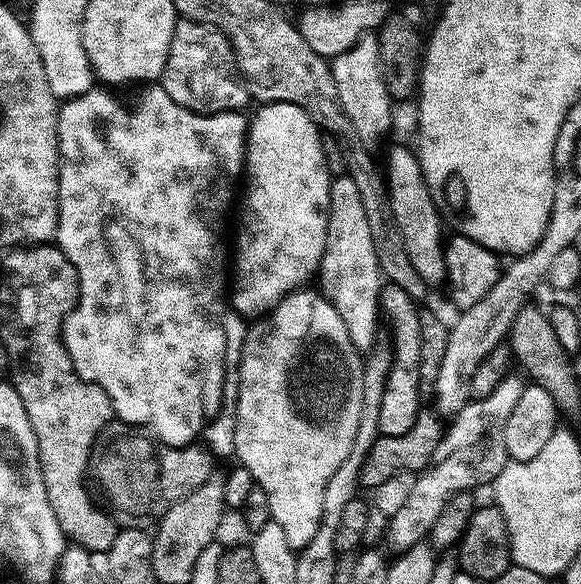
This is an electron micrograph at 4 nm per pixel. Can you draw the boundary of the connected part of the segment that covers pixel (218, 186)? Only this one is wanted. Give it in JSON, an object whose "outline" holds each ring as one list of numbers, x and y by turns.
{"outline":[[150,84,146,90,134,102,134,110,129,110,126,106,121,106,113,98,111,91,106,88,91,88,75,98,65,99,58,108,58,233,56,235,56,245,61,250,64,257,74,266,74,271,78,277,78,305,67,316,62,327,62,336,66,344,66,351,74,362,74,370,86,382,98,386,110,398,110,405,114,407,114,412,119,422,125,422,127,426,141,428,149,432,163,446,189,446,203,433,206,425,219,411,223,405,224,394,222,394,222,381,226,378,226,330,222,327,222,313,228,310,228,250,222,247,222,225,226,222,226,213,230,210,230,201,234,198,234,177,241,175,244,170,244,151,246,148,246,128,248,118,245,113,229,110,219,114,197,114,191,110,185,110,180,104,176,104,164,92,161,85]]}

